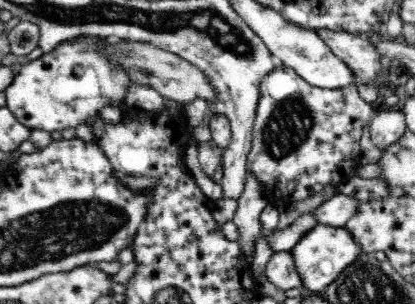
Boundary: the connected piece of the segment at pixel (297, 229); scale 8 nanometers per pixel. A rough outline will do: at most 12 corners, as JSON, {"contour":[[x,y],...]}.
{"contour":[[315,212],[299,215],[266,241],[274,252],[289,252],[317,224]]}

